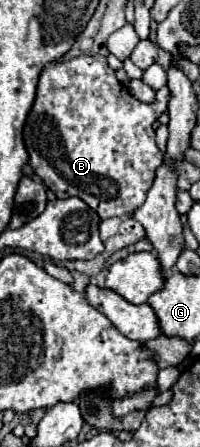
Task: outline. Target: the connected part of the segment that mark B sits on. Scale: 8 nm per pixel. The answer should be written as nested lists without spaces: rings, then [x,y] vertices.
[[[84,54],[68,62],[52,62],[40,74],[36,102],[24,126],[24,142],[30,154],[30,166],[46,184],[46,188],[50,188],[58,198],[82,196],[82,200],[96,210],[102,220],[112,216],[130,216],[144,204],[156,166],[162,162],[162,152],[156,146],[152,122],[164,112],[166,104],[166,86],[150,104],[136,100],[130,90],[118,82],[114,70],[100,54]]]

